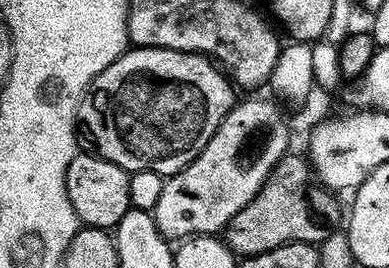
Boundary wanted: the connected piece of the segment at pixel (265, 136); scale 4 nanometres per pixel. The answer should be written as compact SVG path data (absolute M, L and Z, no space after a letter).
M247 99L236 102L231 112L221 121L217 133L201 149L201 153L185 169L181 169L176 175L170 176L163 184L161 201L157 201L153 216L156 227L168 241L182 241L188 237L197 235L215 235L222 232L229 220L263 188L263 183L269 177L269 173L281 161L281 157L288 154L287 142L291 139L291 131L287 128L287 119L283 111L271 99Z

